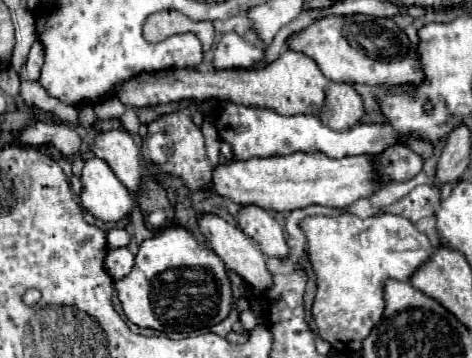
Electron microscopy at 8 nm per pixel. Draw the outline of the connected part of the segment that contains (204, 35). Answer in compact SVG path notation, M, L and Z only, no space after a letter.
M187 20L187 30L193 32L193 34L197 34L197 38L201 40L205 52L211 48L213 38L215 38L213 22L193 22L193 20Z

